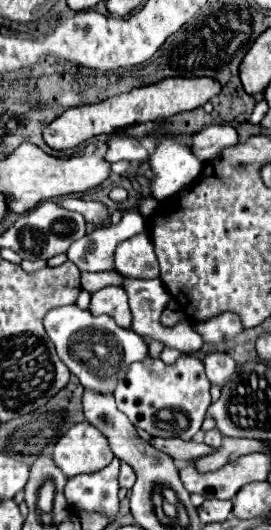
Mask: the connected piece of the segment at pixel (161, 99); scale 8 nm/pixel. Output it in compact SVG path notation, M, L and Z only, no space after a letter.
M166 77L158 83L132 89L128 93L92 103L92 105L80 105L72 107L66 113L62 113L56 121L52 121L44 129L44 139L52 149L72 149L84 141L90 141L98 135L108 135L118 129L126 129L136 123L148 123L158 119L168 119L172 115L178 115L182 111L192 111L196 107L202 107L212 97L216 97L222 91L222 85L218 79L212 77Z

